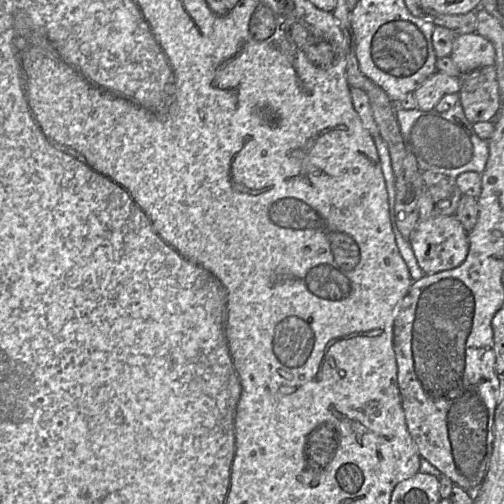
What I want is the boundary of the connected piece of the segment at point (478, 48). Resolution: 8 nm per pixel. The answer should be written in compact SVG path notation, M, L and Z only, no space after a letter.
M476 32L456 35L449 56L461 74L495 64L492 43Z

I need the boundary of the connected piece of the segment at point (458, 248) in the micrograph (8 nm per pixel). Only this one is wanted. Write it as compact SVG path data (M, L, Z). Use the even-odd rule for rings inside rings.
M455 215L419 220L409 239L417 262L425 274L450 270L466 259L469 251L468 232Z

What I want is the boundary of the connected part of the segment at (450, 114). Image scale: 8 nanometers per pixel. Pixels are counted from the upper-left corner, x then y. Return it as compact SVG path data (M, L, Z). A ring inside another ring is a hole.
M460 102L447 111L403 109L396 105L396 118L408 151L416 157L420 172L435 171L457 178L466 171L482 173L489 156L487 140L479 138Z

